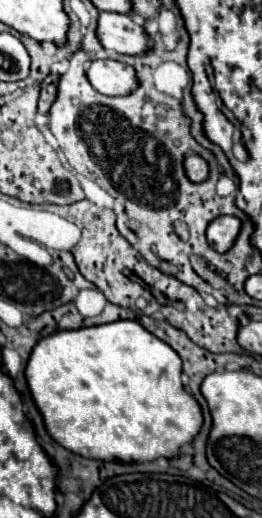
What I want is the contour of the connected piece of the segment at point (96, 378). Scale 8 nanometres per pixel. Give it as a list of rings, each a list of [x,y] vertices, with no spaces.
[[[118,320],[118,322],[100,324],[100,326],[92,326],[92,328],[80,328],[80,330],[60,330],[52,336],[42,338],[34,346],[28,366],[26,366],[26,378],[28,378],[32,398],[44,416],[44,424],[46,424],[46,430],[50,432],[50,436],[74,454],[80,454],[84,458],[94,458],[94,460],[106,460],[106,462],[148,462],[148,460],[156,460],[160,456],[176,458],[180,454],[180,448],[190,444],[200,434],[200,428],[204,424],[202,408],[196,402],[196,398],[184,390],[180,374],[182,374],[180,356],[168,344],[164,344],[160,338],[152,336],[142,324],[138,324],[134,320]]]

